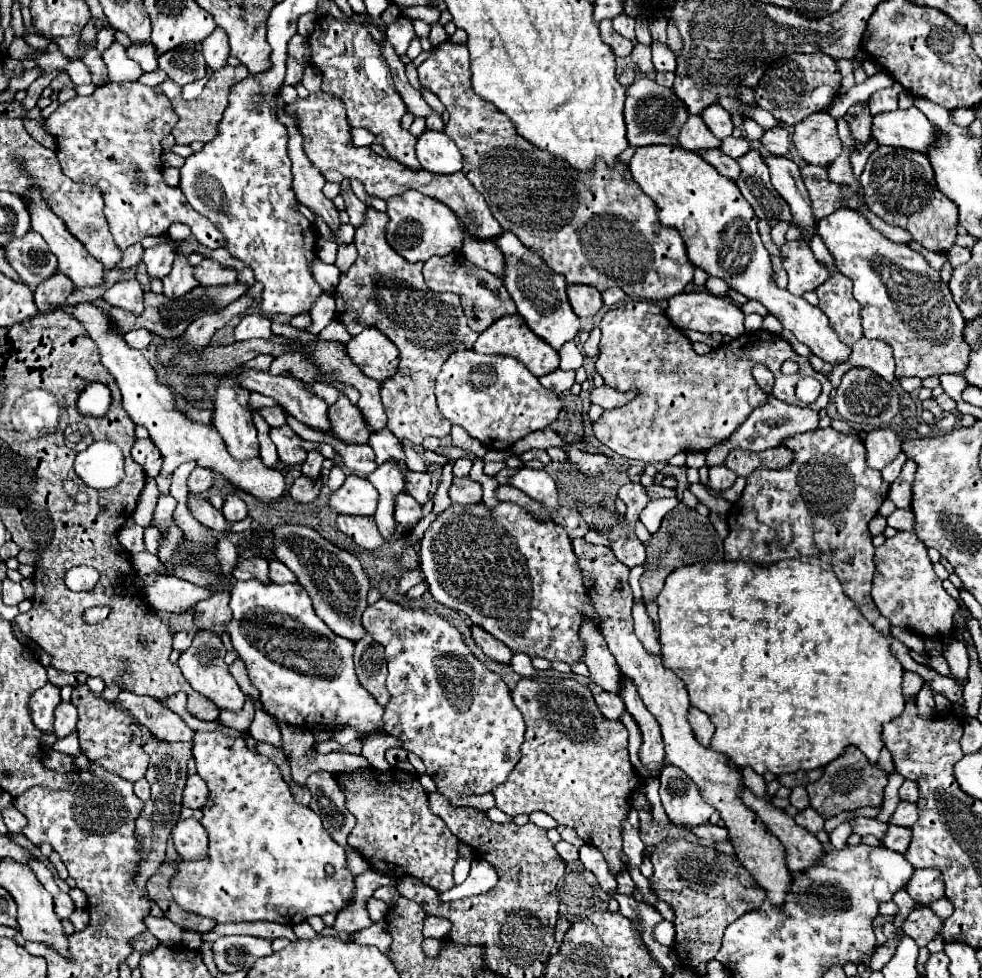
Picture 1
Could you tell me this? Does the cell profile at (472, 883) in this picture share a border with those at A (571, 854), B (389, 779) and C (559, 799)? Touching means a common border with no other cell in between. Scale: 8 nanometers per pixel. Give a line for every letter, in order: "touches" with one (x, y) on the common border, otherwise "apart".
A: apart
B: touches (447, 890)
C: apart

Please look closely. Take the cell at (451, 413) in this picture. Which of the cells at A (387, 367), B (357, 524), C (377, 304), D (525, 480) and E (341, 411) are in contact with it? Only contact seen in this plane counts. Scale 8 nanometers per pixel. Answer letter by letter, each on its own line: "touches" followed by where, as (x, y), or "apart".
A: apart
B: apart
C: touches (434, 391)
D: apart
E: apart

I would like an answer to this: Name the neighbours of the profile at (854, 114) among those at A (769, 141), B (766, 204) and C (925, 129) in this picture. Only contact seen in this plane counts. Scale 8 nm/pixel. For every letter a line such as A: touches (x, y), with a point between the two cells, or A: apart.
A: apart
B: apart
C: touches (870, 126)

